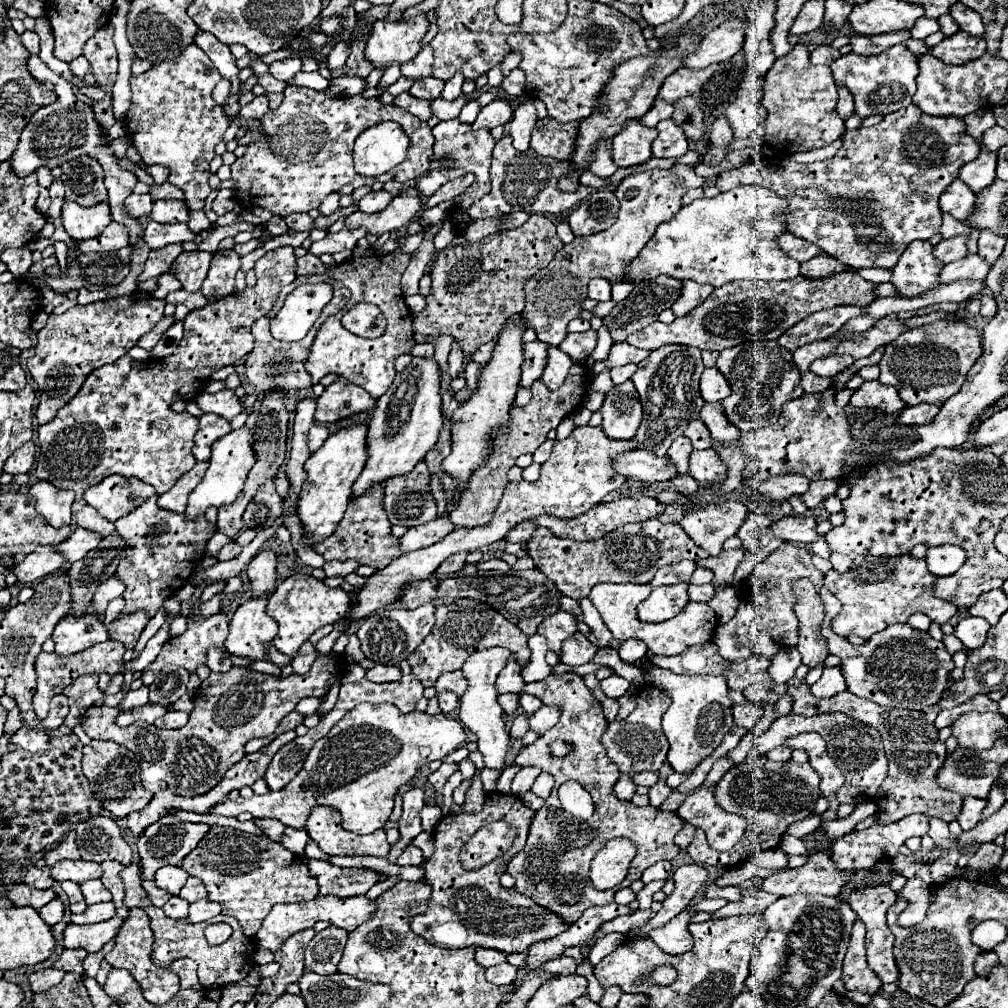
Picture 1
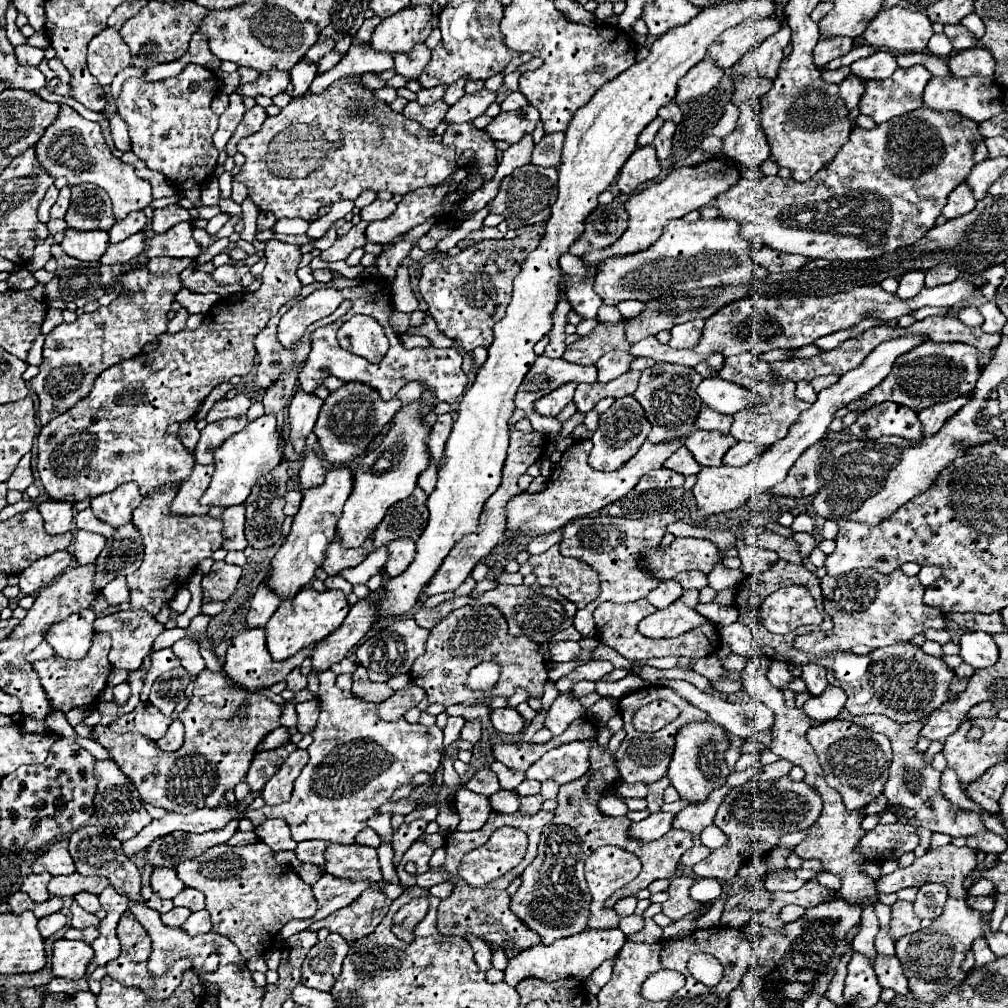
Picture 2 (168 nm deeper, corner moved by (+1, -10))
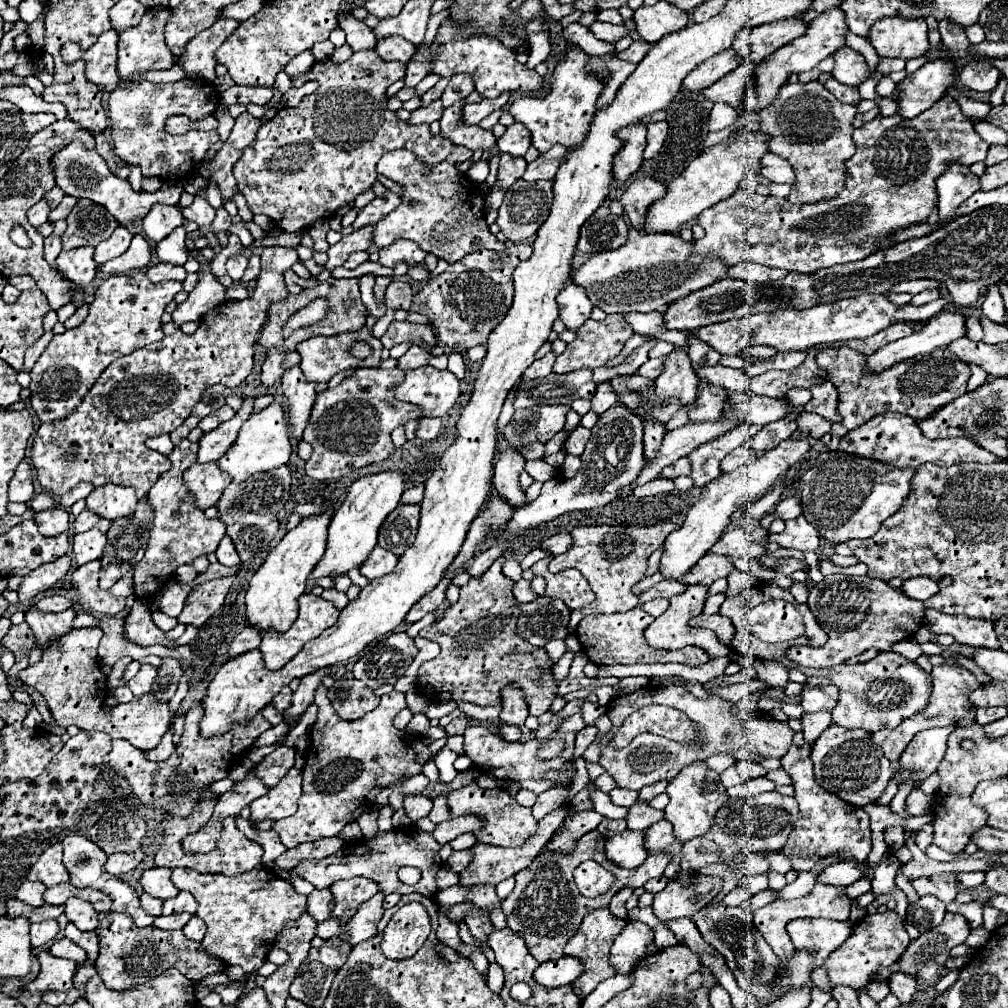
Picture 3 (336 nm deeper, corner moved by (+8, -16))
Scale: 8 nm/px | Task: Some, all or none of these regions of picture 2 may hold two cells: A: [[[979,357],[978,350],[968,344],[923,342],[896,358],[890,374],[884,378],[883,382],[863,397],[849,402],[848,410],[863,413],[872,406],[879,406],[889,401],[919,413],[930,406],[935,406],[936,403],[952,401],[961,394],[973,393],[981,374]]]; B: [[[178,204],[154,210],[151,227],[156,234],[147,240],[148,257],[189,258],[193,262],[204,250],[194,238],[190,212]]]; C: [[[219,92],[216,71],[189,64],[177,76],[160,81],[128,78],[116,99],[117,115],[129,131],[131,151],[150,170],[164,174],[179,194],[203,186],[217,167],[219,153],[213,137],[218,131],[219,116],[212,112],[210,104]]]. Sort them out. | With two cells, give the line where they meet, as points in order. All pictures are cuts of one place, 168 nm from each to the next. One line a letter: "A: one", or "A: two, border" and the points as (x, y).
A: one
B: two, border (188, 221), (180, 221), (170, 229), (156, 234)
C: one

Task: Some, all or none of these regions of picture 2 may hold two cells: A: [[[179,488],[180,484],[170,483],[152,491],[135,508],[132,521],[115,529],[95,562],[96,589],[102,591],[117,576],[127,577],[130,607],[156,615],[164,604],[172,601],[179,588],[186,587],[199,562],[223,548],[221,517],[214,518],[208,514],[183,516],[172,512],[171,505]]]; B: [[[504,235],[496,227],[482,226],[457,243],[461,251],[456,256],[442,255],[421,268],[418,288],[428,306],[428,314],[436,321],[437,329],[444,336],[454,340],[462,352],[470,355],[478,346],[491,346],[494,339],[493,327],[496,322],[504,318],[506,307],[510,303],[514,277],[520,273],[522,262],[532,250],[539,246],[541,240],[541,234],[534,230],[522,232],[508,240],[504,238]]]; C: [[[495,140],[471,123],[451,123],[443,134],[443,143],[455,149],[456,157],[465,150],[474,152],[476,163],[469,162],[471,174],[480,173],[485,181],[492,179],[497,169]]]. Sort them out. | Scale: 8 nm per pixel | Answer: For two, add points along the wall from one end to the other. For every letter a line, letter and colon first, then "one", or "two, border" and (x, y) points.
A: two, border (132, 521), (140, 534), (143, 553), (139, 566), (126, 576)
B: two, border (504, 238), (481, 239), (461, 250)
C: one

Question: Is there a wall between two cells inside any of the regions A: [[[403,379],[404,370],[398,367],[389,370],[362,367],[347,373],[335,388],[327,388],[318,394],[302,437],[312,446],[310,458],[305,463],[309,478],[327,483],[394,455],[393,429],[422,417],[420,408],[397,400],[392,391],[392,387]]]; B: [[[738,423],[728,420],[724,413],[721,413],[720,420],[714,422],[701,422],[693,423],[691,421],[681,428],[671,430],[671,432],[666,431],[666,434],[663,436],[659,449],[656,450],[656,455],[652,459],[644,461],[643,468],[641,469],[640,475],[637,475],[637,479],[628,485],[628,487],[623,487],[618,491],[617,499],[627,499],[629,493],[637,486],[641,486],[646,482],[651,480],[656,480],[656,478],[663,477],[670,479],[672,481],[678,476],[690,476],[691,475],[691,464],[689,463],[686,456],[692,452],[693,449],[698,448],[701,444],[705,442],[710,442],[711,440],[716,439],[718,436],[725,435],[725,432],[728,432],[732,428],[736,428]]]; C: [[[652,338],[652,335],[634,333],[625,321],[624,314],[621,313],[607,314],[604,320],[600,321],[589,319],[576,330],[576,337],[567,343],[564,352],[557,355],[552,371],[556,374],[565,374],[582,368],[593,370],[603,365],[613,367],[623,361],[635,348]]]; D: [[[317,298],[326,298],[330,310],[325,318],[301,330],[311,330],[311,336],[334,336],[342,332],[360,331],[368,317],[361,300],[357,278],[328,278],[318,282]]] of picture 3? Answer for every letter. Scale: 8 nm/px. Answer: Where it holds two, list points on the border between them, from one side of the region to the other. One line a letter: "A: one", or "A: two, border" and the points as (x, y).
A: one
B: two, border (685, 457), (681, 456), (669, 463), (660, 472), (660, 476)
C: two, border (633, 332), (622, 345), (621, 351), (608, 364)
D: one

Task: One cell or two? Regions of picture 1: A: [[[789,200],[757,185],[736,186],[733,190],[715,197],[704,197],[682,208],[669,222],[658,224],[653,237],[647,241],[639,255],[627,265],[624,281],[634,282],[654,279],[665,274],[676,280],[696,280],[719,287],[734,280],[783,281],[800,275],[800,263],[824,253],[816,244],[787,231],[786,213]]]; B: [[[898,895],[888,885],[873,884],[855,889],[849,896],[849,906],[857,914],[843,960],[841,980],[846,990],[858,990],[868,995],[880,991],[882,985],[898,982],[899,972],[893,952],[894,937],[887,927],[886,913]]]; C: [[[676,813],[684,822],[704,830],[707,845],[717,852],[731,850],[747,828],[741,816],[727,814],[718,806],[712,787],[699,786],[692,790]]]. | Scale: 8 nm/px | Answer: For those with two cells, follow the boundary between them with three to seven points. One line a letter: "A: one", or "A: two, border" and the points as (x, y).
A: two, border (786, 231), (777, 238), (778, 246), (786, 255), (793, 257), (799, 263)
B: two, border (858, 916), (865, 929), (864, 947), (866, 964), (882, 984)
C: one

